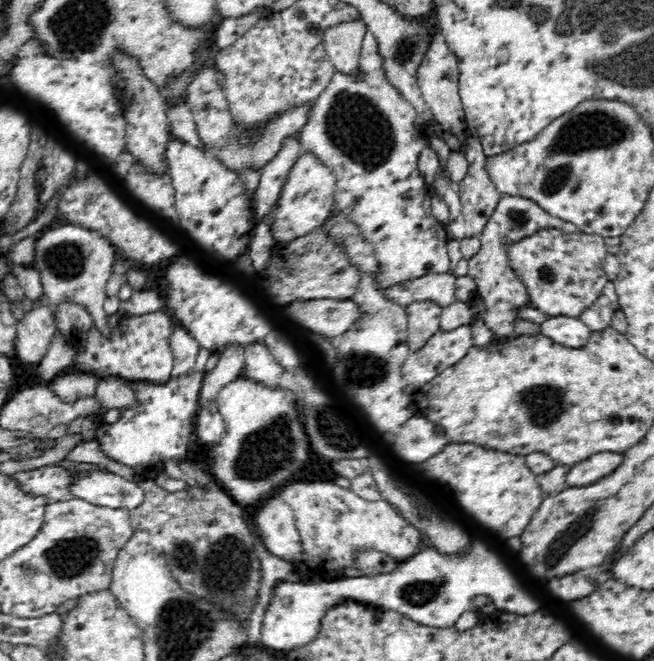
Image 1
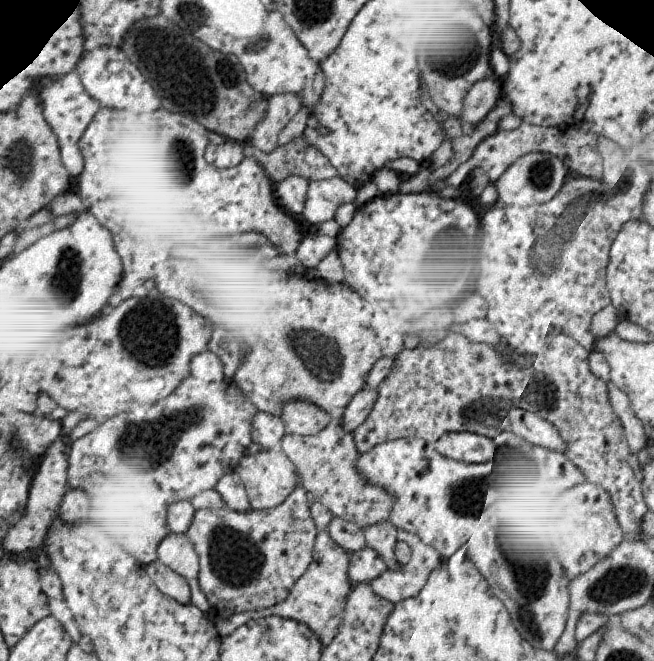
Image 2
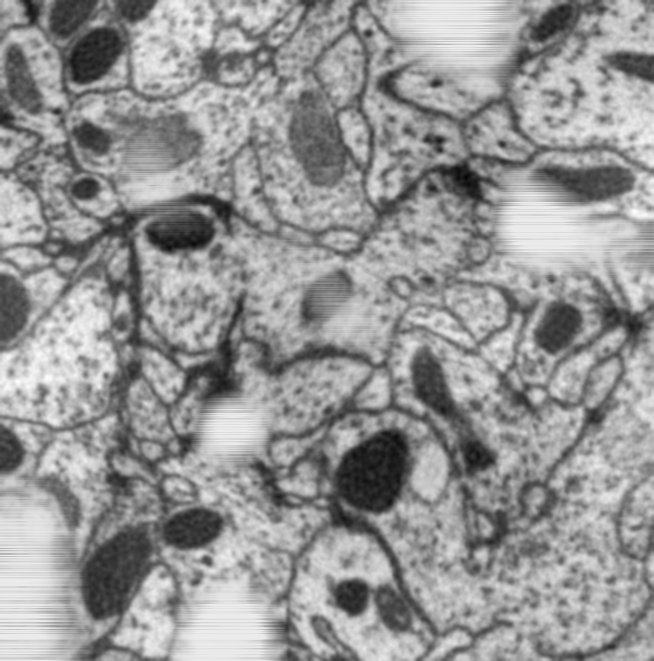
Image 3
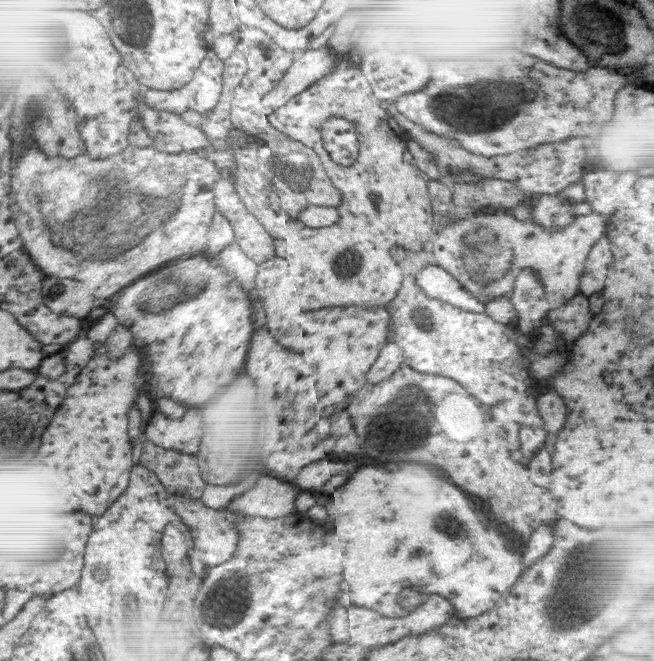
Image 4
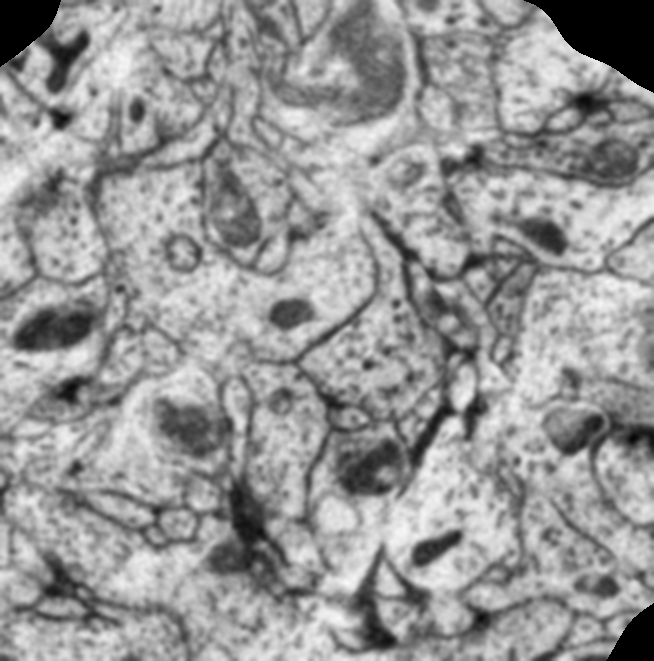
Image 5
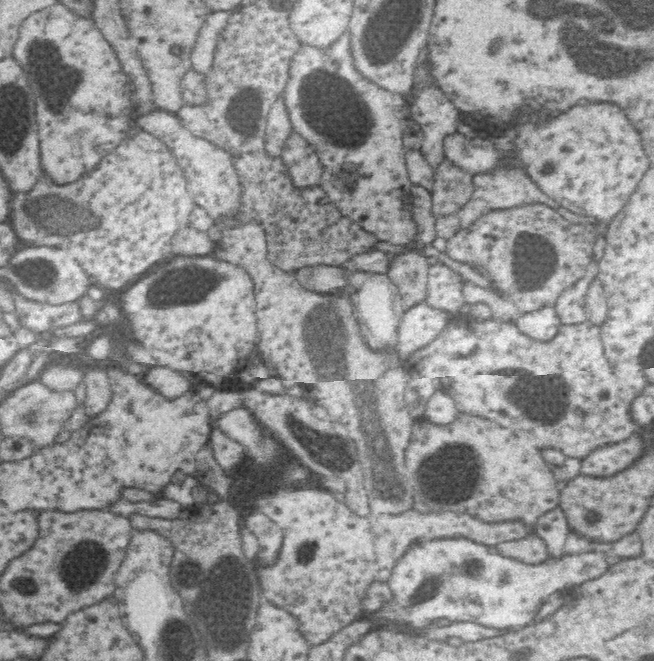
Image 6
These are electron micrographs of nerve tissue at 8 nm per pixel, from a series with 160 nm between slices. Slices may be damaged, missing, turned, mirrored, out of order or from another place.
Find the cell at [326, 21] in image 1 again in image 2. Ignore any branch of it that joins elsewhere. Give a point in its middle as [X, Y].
[455, 385]

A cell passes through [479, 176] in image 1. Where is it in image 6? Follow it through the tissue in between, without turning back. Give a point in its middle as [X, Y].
[451, 186]

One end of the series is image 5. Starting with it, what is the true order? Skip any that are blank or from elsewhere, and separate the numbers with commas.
5, 4, 3, 2, 6, 1

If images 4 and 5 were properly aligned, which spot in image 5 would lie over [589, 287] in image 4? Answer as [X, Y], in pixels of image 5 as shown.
[142, 511]

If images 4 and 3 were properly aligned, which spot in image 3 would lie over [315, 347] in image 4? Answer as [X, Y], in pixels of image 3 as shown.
[282, 372]

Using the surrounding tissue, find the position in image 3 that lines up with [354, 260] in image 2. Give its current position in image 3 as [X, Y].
[216, 332]

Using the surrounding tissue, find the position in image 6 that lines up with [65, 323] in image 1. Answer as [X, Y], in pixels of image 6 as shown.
[37, 333]

